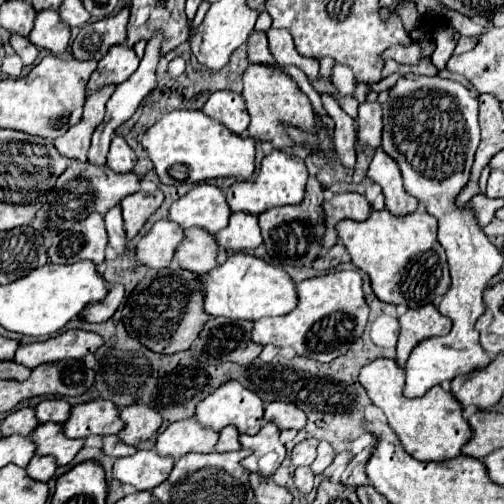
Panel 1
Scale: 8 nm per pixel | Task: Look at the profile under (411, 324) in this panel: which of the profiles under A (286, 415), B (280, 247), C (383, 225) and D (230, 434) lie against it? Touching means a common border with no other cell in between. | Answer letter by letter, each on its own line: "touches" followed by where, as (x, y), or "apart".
A: apart
B: apart
C: touches (421, 305)
D: apart

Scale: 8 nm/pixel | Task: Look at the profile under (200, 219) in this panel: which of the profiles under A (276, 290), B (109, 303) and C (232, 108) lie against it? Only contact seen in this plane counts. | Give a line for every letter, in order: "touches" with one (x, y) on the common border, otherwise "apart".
A: apart
B: apart
C: apart

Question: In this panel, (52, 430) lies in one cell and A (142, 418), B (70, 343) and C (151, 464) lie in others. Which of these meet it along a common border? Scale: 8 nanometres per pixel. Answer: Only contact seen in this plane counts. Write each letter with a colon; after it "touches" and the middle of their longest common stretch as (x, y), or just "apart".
A: apart
B: apart
C: apart

